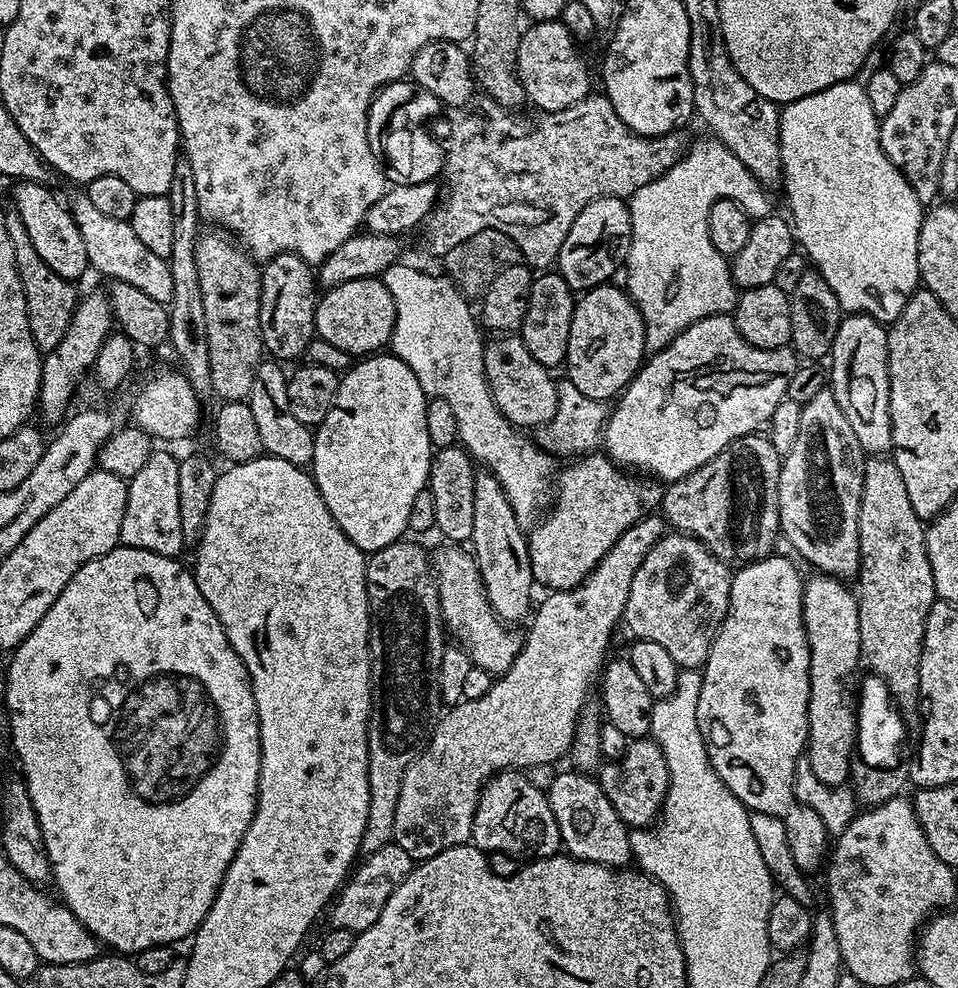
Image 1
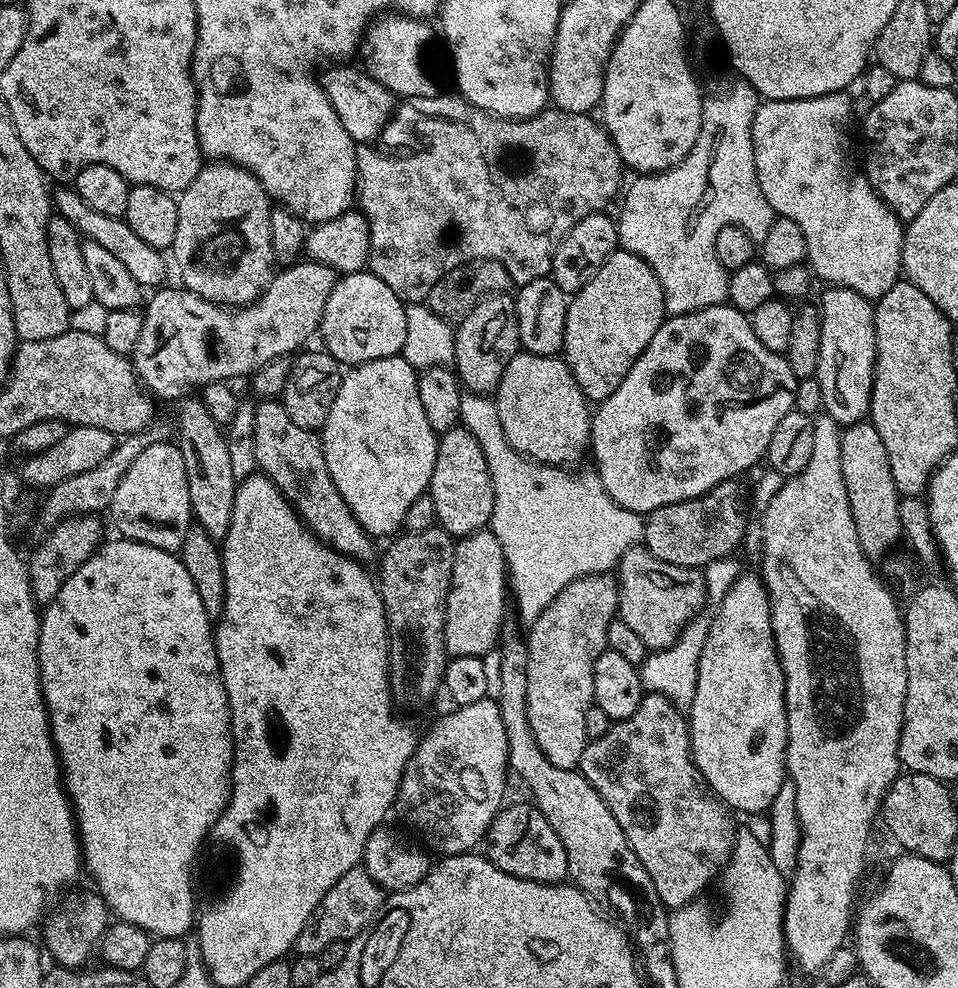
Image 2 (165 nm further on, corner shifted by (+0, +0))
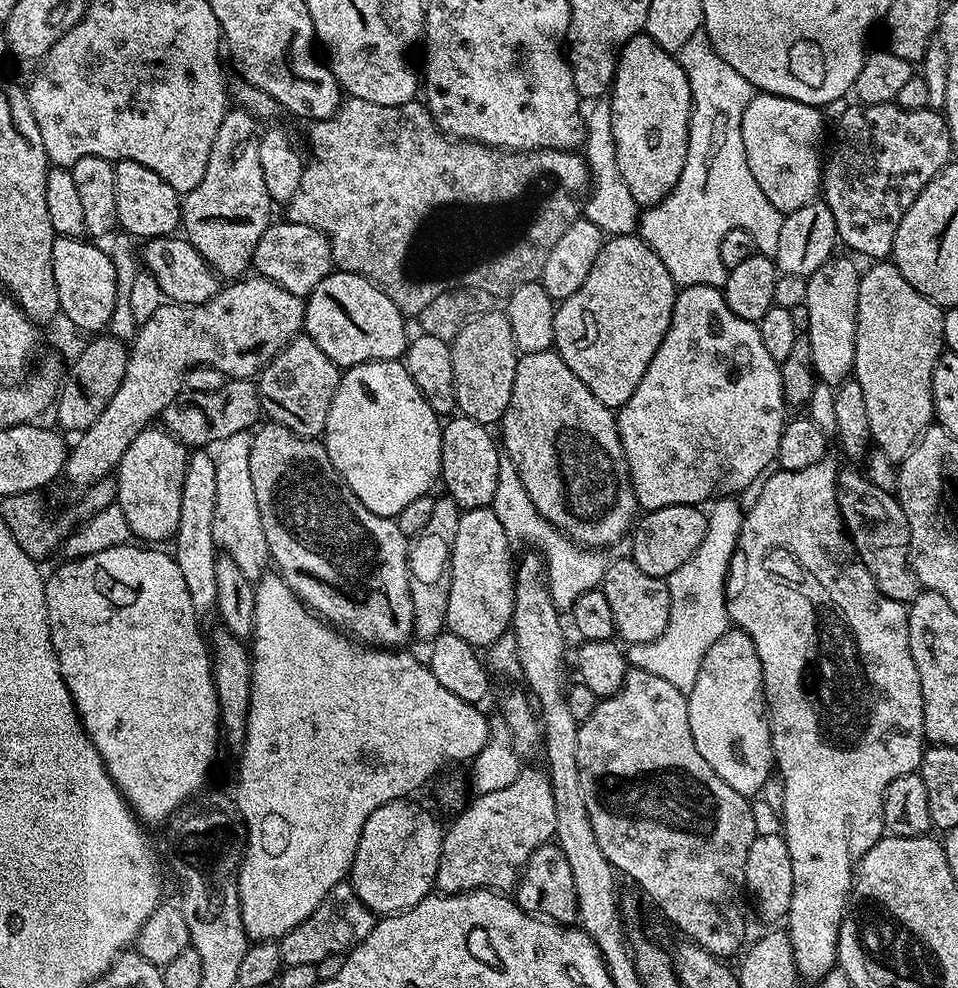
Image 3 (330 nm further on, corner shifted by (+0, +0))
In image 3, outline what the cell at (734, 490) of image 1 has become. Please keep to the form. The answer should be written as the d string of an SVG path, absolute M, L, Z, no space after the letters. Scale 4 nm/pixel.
M695 504L662 506L645 511L639 517L630 536L630 541L632 540L630 559L638 566L638 570L642 570L642 574L672 578L675 572L677 575L683 569L684 563L698 550L698 546L702 546L706 538L707 525L705 509Z

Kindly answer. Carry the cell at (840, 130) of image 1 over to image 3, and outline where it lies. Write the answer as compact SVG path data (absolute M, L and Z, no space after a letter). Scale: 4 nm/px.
M767 94L753 95L742 114L742 146L746 146L746 162L750 162L750 174L758 186L770 198L772 205L785 214L813 203L822 188L822 152L820 143L824 140L826 117L817 105L803 104L785 96Z

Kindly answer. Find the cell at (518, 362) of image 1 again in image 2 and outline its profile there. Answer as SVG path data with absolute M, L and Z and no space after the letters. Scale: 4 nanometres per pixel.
M523 350L502 370L502 382L498 382L494 393L498 422L502 422L502 430L506 434L508 444L518 450L527 459L536 460L539 464L555 464L557 466L576 466L590 448L592 438L592 412L590 401L578 386L568 363L559 355L543 356Z

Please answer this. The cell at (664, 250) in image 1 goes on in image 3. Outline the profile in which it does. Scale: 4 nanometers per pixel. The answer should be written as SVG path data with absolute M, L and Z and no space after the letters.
M703 30L696 32L694 38L680 48L678 59L692 91L686 166L682 166L682 174L672 193L662 198L662 202L643 209L638 235L648 243L650 250L654 250L654 254L658 254L658 258L662 258L662 266L670 270L670 278L680 288L710 286L723 289L729 268L722 266L722 238L726 238L730 230L741 228L754 238L757 253L774 258L778 254L778 237L785 213L779 212L770 198L766 198L762 186L758 186L754 174L750 174L750 162L746 162L746 146L742 146L742 114L754 95L752 84L719 56Z

